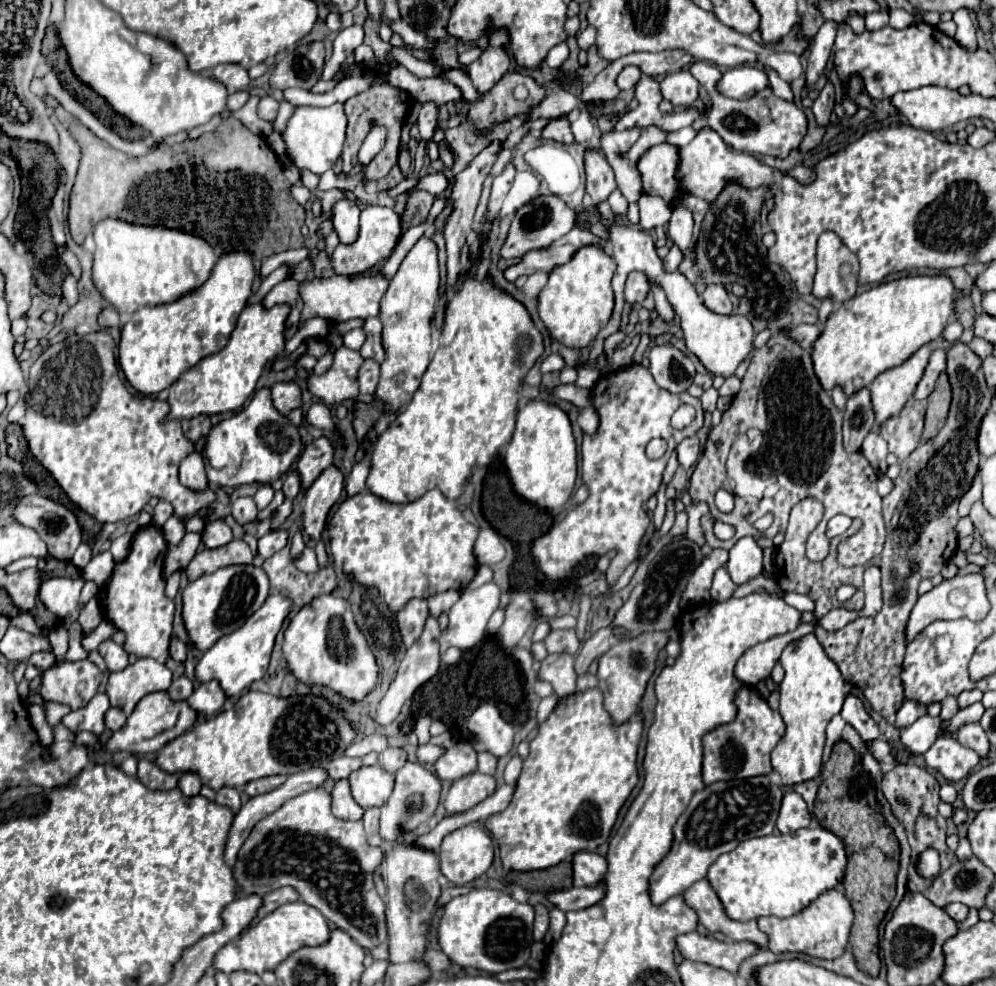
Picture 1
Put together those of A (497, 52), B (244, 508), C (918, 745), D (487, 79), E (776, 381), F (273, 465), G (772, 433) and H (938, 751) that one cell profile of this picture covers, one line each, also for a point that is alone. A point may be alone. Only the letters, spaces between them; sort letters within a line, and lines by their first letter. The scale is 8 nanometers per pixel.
A D
B
C
E G
F
H

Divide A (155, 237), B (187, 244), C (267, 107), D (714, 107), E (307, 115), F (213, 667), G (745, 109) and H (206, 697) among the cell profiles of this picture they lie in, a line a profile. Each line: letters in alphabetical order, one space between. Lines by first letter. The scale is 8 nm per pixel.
A B
C
D G
E
F
H

